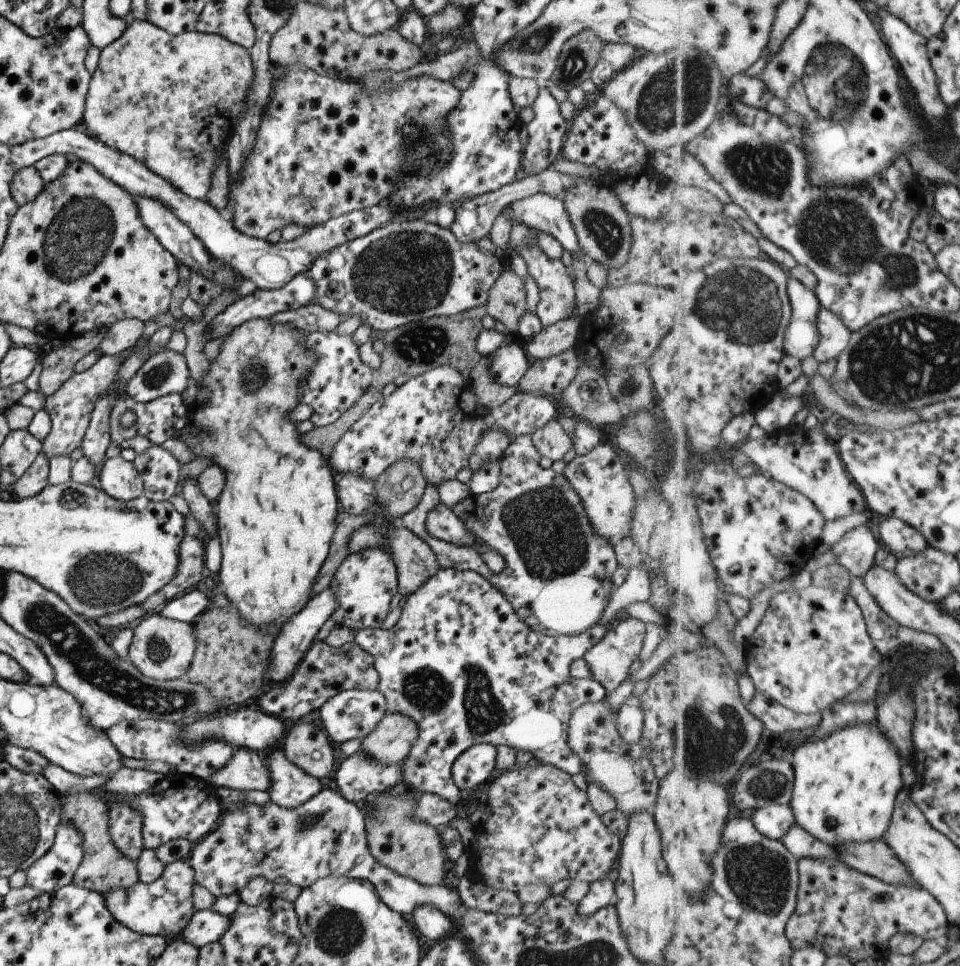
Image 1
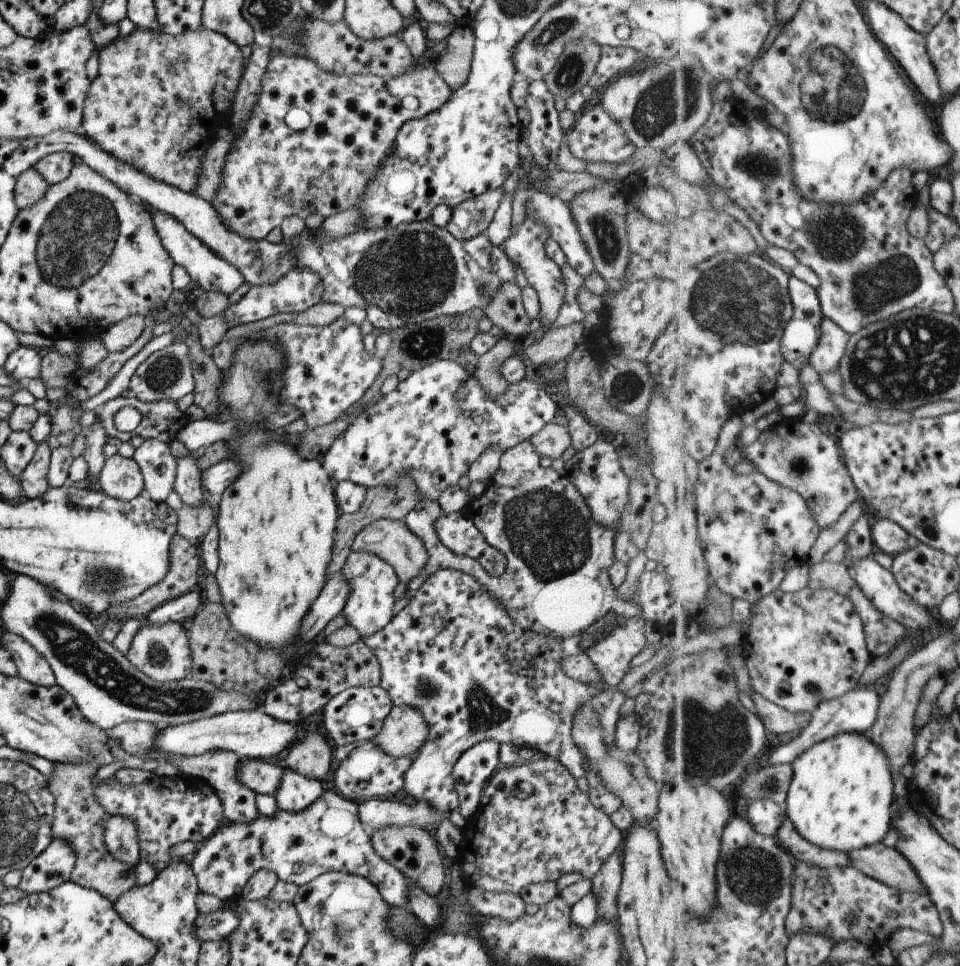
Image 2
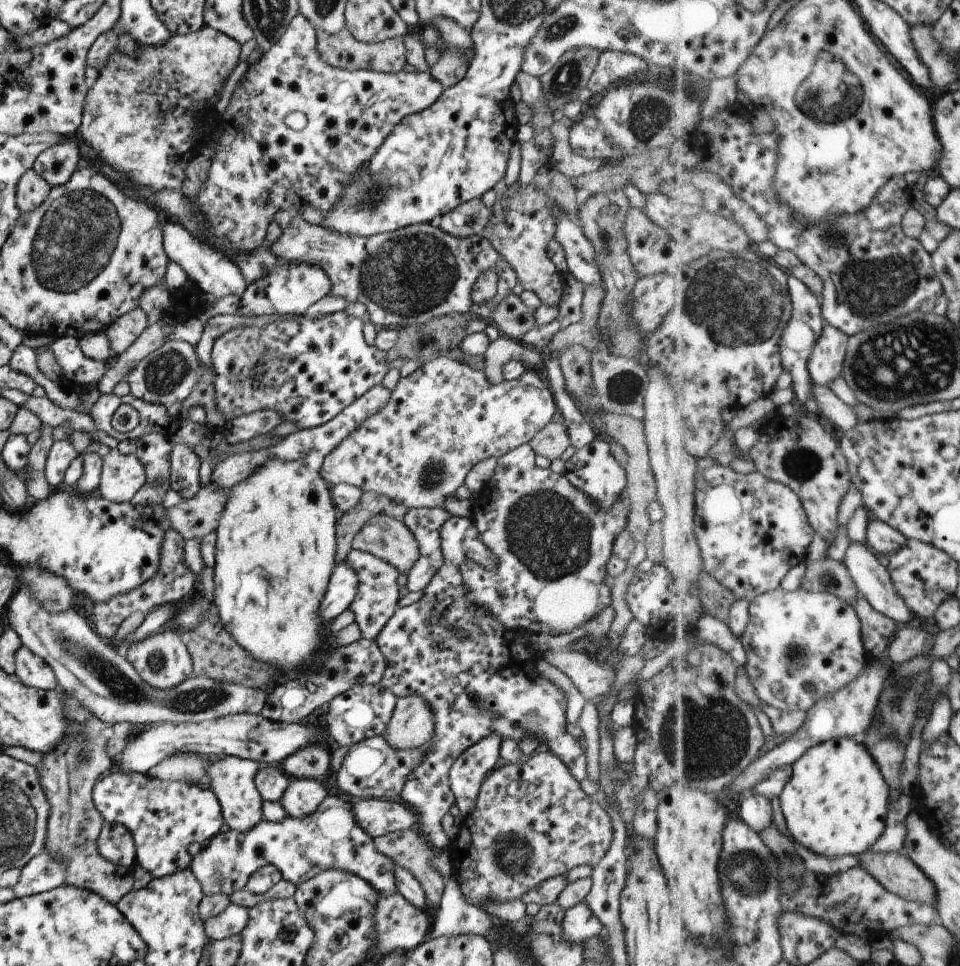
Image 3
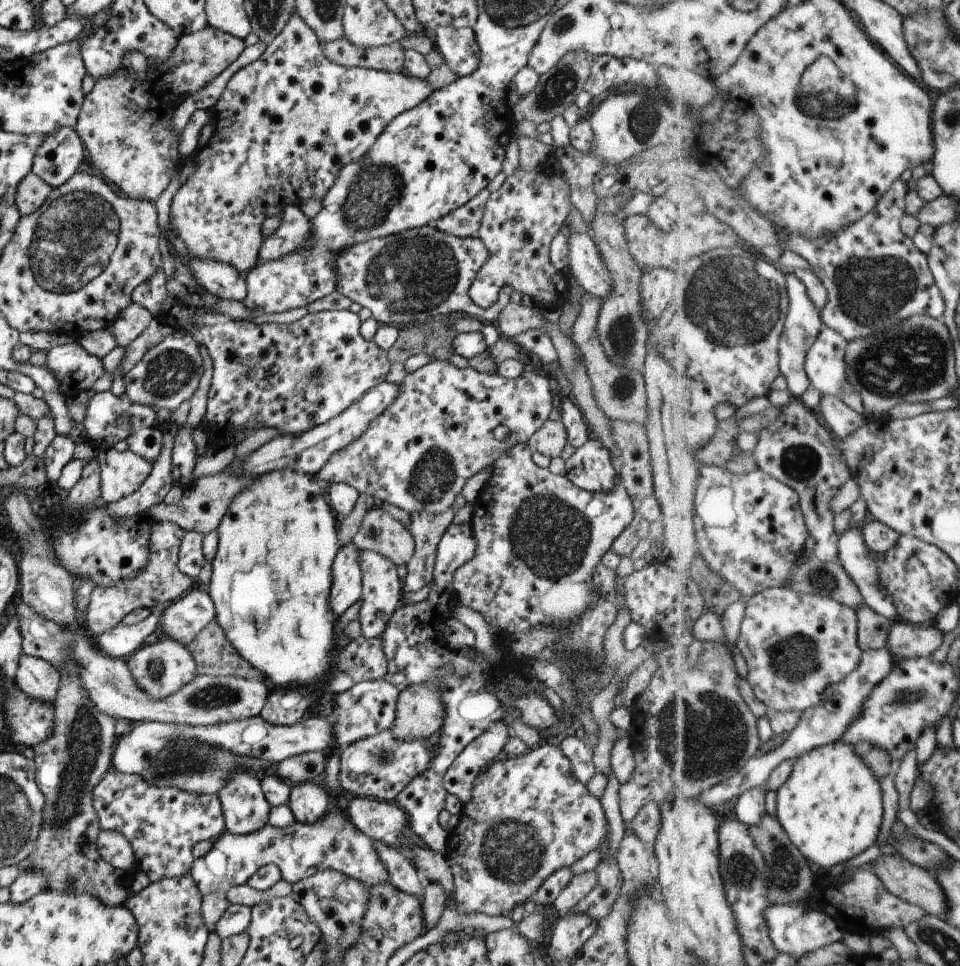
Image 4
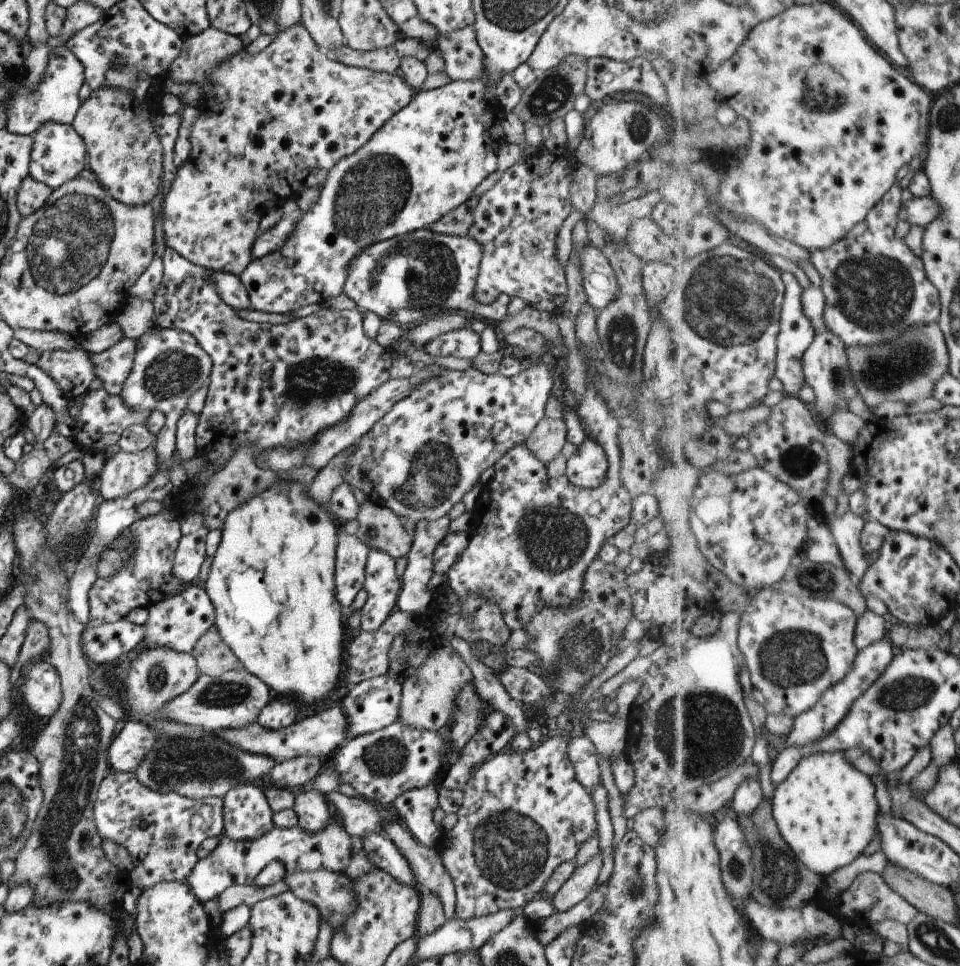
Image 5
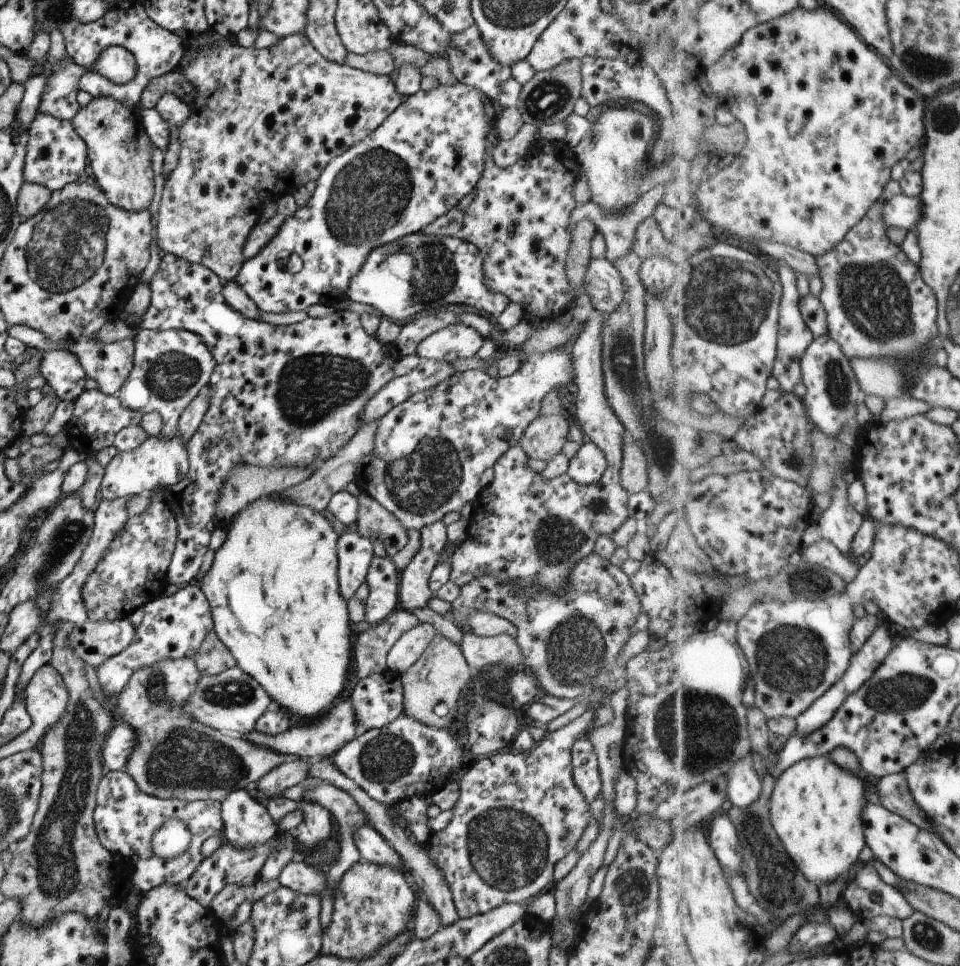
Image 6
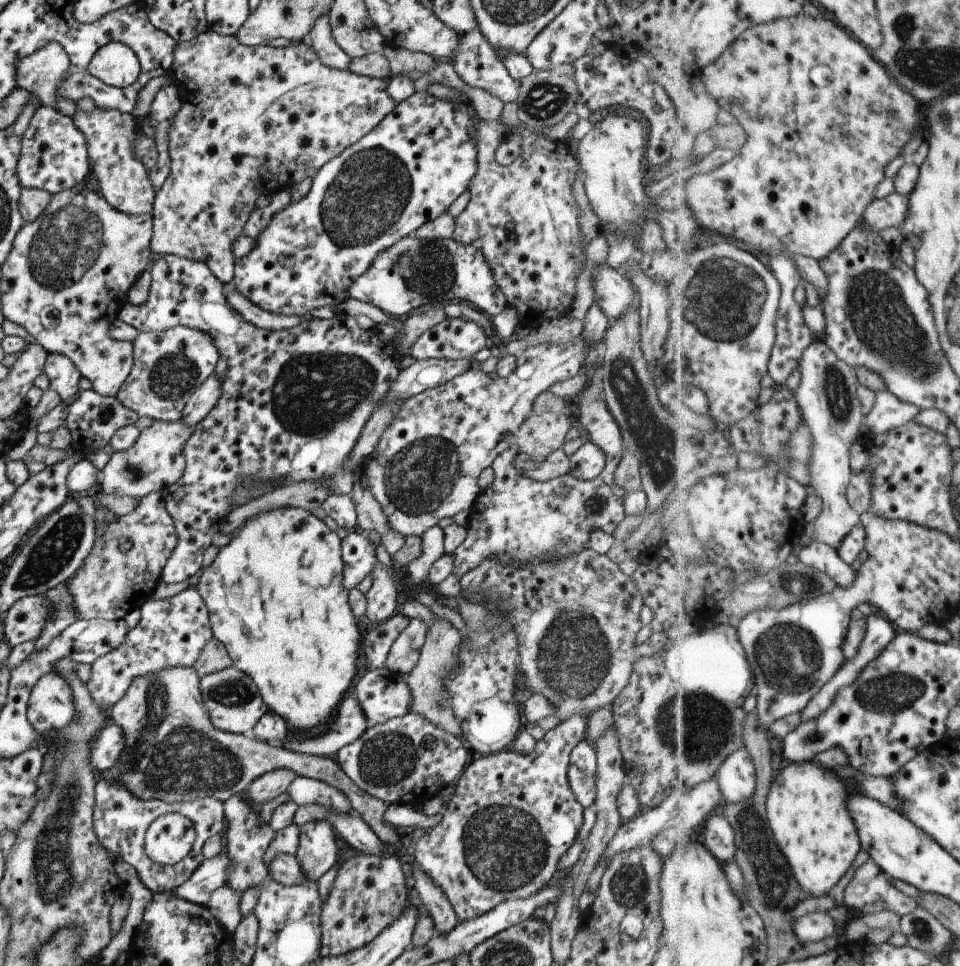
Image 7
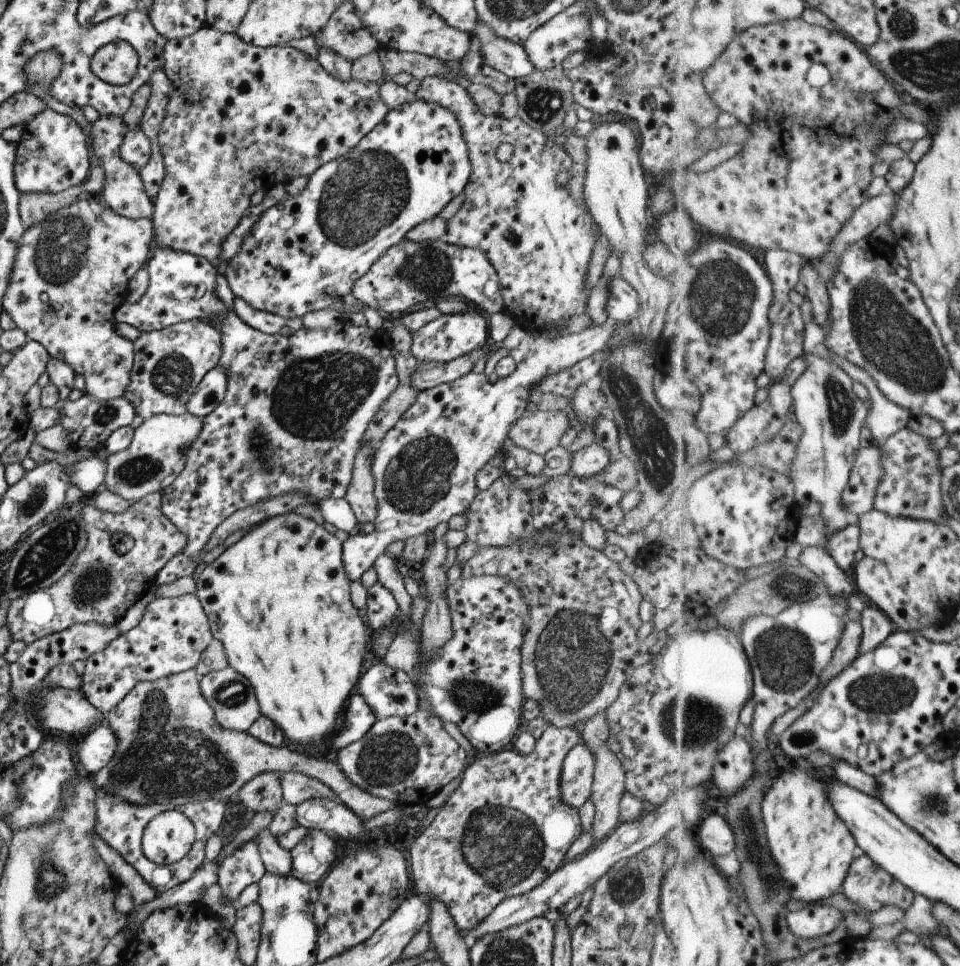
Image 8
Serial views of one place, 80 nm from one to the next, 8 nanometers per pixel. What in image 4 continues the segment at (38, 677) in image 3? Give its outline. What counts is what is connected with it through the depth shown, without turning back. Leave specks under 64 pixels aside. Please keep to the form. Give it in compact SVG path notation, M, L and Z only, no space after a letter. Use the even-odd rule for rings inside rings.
M21 654L13 680L14 685L29 698L53 704L60 678L57 670L49 662Z

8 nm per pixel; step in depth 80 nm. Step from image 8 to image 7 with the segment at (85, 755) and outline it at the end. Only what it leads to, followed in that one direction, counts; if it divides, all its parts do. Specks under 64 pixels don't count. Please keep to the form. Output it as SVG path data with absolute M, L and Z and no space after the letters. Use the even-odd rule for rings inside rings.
M106 723L96 734L90 750L90 763L97 774L110 769L119 758L124 747L122 728Z

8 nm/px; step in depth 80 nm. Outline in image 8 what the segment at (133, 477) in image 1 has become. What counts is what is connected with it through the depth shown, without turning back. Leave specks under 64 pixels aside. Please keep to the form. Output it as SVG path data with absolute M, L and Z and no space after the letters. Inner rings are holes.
M185 412L182 415L158 414L134 428L127 448L111 453L105 460L105 488L131 503L151 493L159 493L175 480L185 466L185 450L202 429L200 418Z

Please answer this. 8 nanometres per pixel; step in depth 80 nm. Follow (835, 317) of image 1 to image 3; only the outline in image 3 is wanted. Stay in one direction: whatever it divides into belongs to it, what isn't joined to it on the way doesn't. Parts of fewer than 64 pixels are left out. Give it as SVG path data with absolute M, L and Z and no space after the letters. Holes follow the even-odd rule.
M826 323L808 361L813 383L829 386L835 378L842 376L850 337L839 327Z

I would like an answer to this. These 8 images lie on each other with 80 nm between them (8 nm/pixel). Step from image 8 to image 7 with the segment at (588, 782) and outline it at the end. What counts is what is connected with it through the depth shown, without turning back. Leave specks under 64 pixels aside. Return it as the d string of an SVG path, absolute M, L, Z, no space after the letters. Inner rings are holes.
M579 741L568 756L567 780L575 798L583 808L593 807L595 798L594 772L596 754L593 745Z

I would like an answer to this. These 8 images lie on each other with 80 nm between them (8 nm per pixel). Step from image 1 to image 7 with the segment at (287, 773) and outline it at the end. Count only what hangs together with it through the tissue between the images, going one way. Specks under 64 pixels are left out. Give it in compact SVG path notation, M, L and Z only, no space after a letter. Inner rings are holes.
M309 821L299 827L298 847L293 855L306 880L316 881L336 863L334 830L329 821Z

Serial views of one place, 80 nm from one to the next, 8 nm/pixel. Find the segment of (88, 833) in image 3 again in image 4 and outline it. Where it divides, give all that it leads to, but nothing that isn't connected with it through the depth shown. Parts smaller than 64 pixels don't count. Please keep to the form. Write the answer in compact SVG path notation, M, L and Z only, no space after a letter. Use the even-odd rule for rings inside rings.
M67 662L59 675L59 689L53 706L51 734L47 740L33 746L35 766L34 780L37 789L43 794L44 804L41 810L42 822L39 824L37 838L33 842L31 854L22 861L20 869L35 870L43 874L45 888L43 891L61 892L61 894L89 894L97 898L103 906L120 906L129 892L130 873L115 869L101 858L96 851L96 836L100 832L97 816L92 806L93 788L101 781L103 775L111 768L111 752L117 738L114 727L115 718L99 713L87 697L87 692L79 684L79 668L73 662Z

